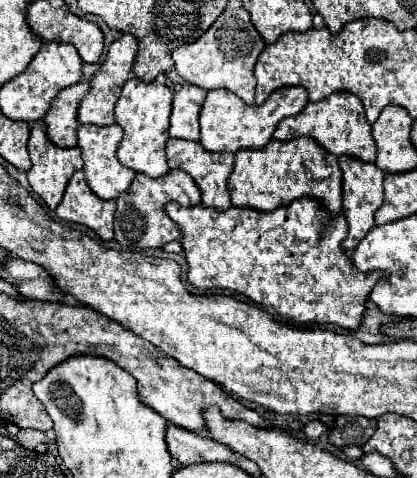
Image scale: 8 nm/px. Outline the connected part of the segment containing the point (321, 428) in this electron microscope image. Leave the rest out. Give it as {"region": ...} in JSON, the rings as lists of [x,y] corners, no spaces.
{"region":[[[311,420],[311,422],[307,422],[307,424],[303,426],[303,430],[301,430],[301,432],[305,434],[305,438],[315,440],[315,438],[319,438],[321,434],[325,434],[325,432],[327,432],[327,428],[325,428],[325,424],[321,424],[319,420]]]}

